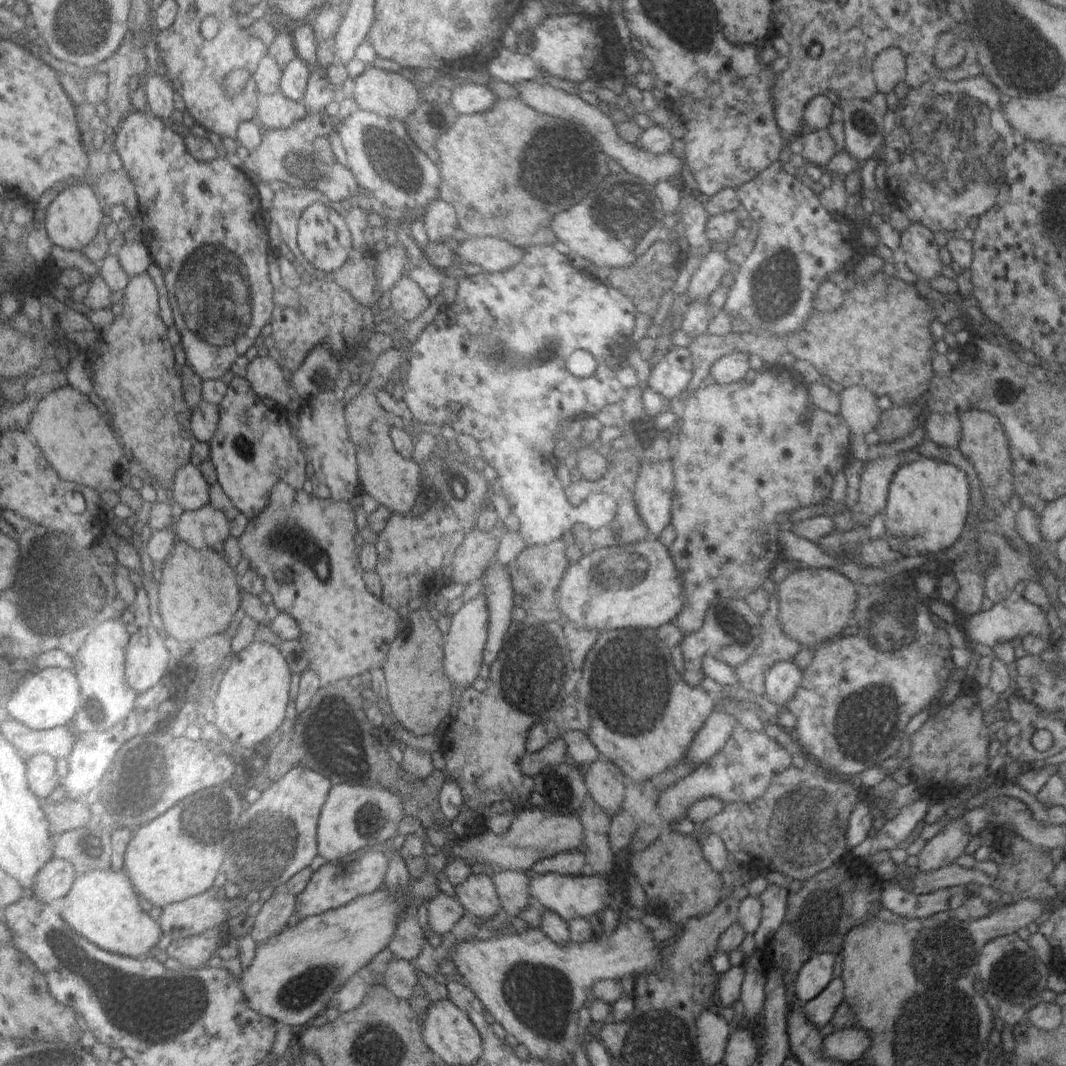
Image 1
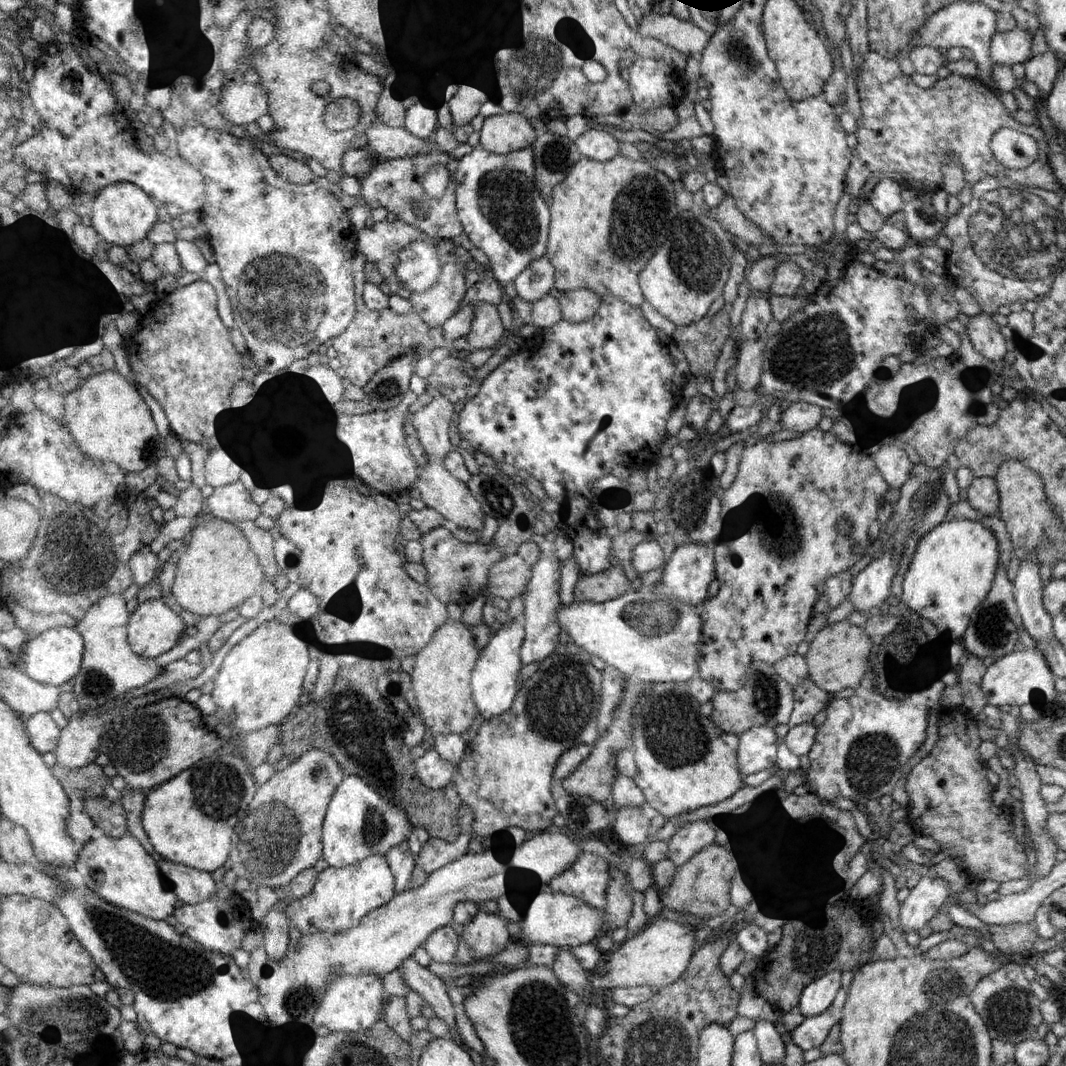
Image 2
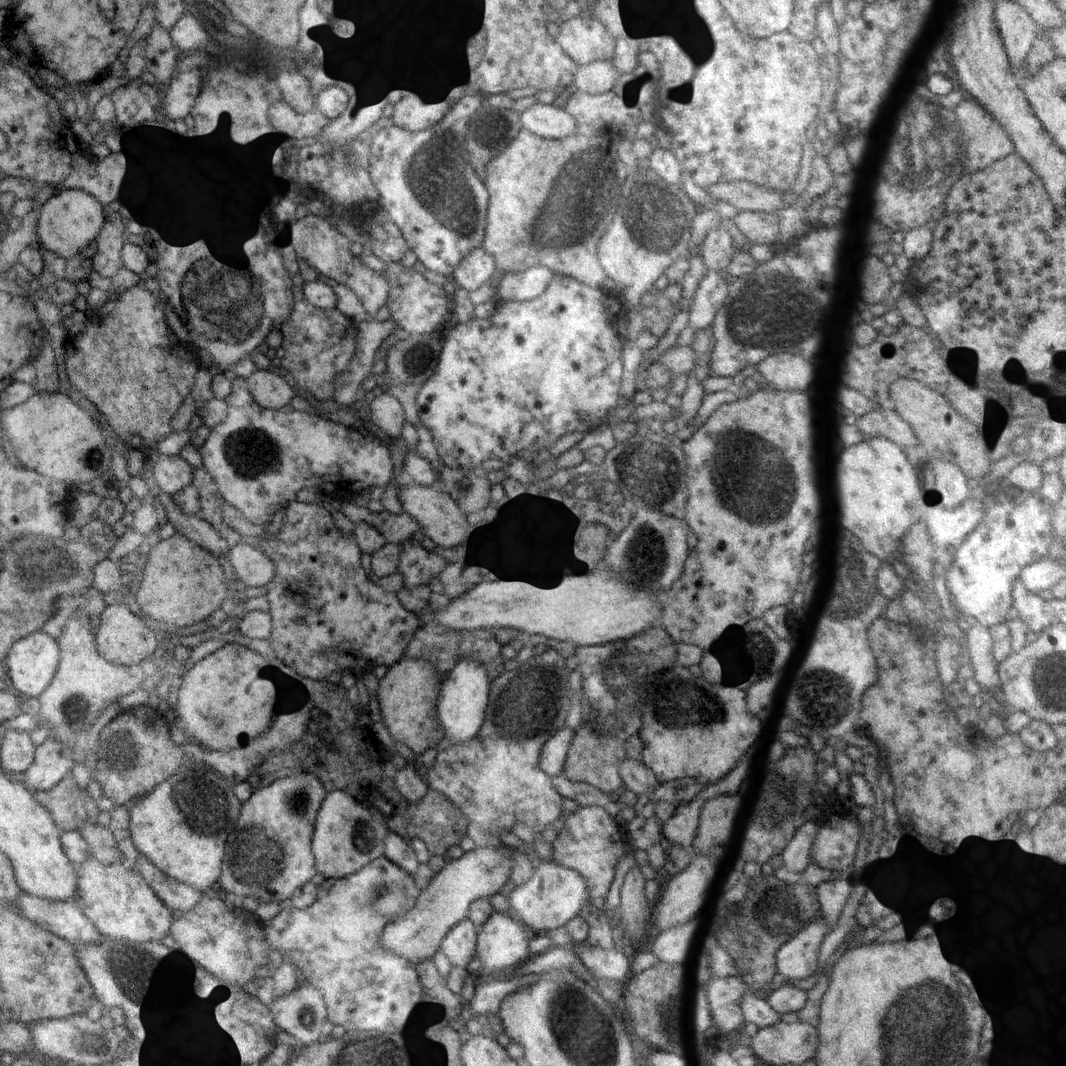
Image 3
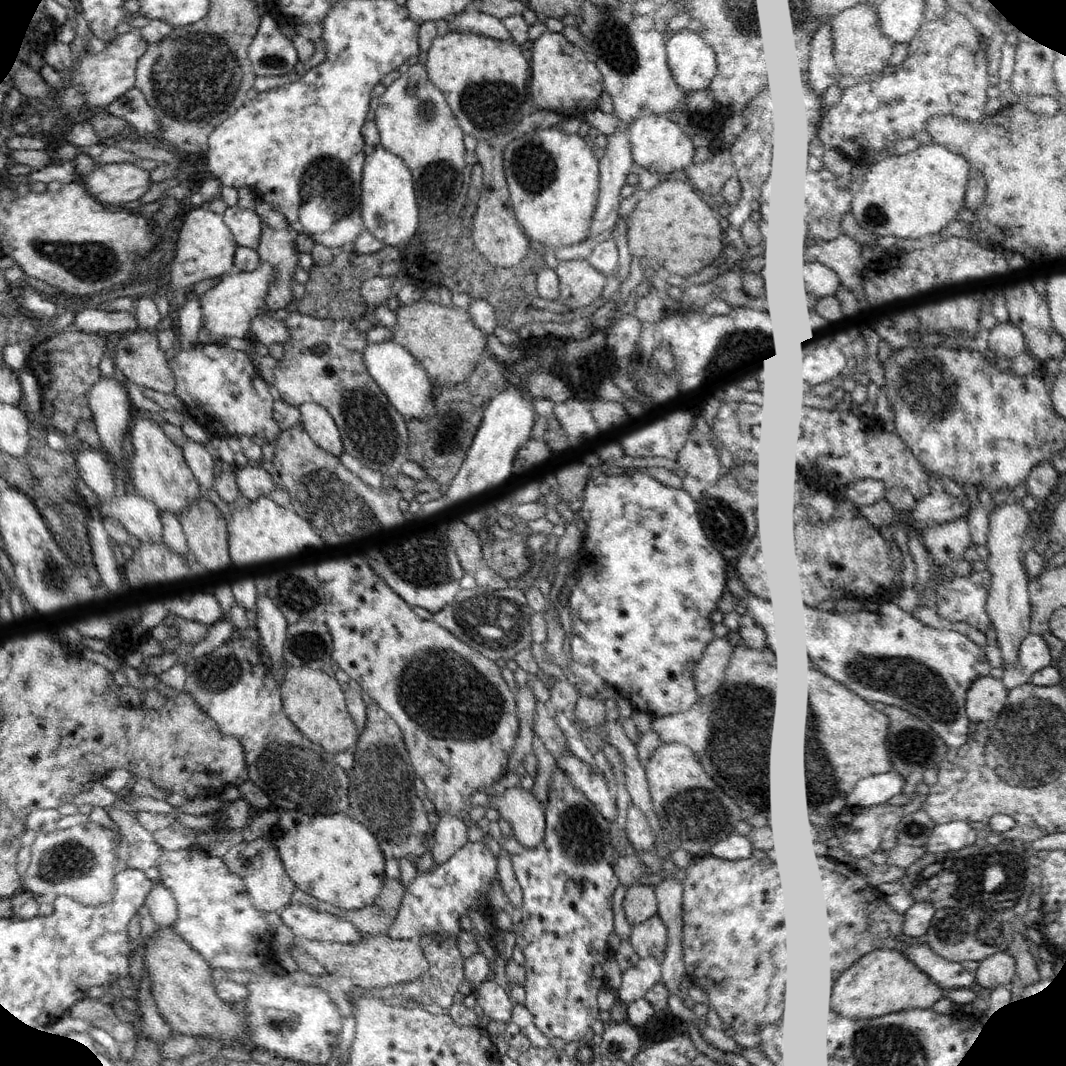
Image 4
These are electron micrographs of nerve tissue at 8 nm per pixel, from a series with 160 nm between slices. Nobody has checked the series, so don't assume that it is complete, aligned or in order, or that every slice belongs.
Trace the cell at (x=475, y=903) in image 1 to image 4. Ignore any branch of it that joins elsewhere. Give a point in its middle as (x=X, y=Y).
(x=203, y=238)

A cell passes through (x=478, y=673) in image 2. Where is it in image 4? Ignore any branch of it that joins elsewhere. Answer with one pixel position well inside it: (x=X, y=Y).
(x=396, y=375)

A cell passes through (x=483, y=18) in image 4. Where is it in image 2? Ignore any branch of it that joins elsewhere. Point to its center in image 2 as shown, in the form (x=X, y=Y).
(x=191, y=887)

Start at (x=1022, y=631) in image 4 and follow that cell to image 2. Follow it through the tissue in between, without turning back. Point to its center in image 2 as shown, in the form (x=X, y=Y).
(x=472, y=94)

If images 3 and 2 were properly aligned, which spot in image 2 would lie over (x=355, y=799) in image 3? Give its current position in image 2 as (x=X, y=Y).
(x=367, y=785)

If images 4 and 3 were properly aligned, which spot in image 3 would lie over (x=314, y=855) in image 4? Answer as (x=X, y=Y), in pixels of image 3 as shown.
(x=889, y=507)

